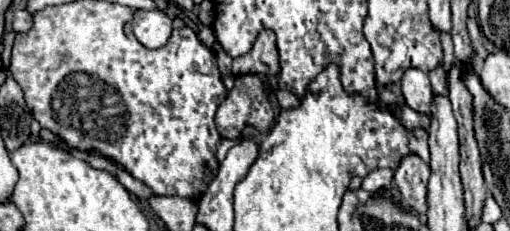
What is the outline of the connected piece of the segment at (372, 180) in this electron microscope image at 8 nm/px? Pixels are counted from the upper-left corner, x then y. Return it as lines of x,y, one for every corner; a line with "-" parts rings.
388,168
374,170
362,180
362,188
366,192
388,192
388,190
392,190
392,180
394,180
392,170
388,170

